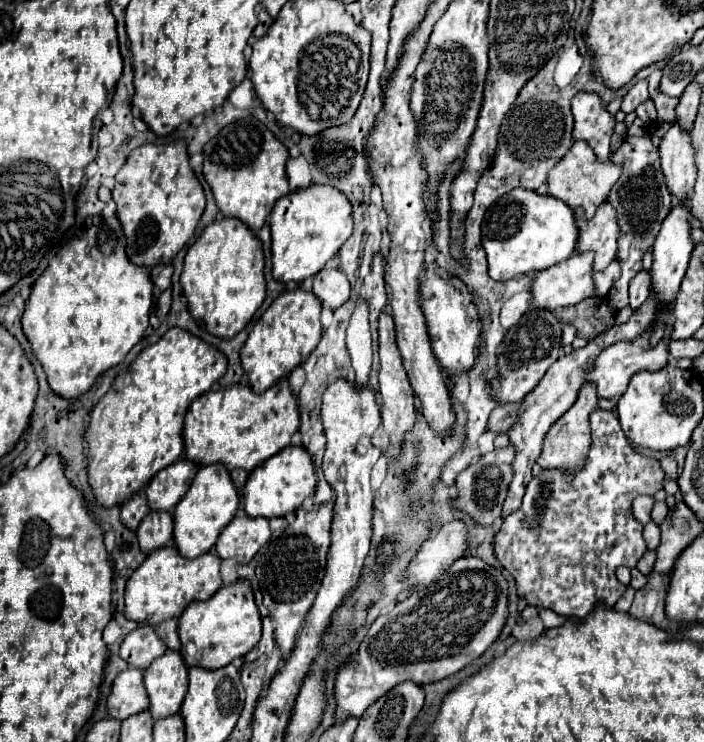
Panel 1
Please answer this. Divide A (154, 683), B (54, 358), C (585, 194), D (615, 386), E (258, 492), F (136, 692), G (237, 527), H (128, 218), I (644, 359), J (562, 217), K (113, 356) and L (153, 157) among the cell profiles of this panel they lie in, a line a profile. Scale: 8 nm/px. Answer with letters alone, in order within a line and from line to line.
A
B K
C
D I
E
F
G
H L
J

